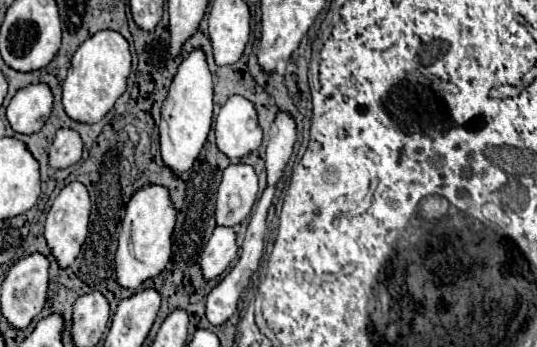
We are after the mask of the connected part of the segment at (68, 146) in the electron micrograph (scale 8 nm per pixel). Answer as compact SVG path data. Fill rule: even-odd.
M58 129L56 137L50 145L50 165L52 167L68 167L82 157L82 139L74 129Z

